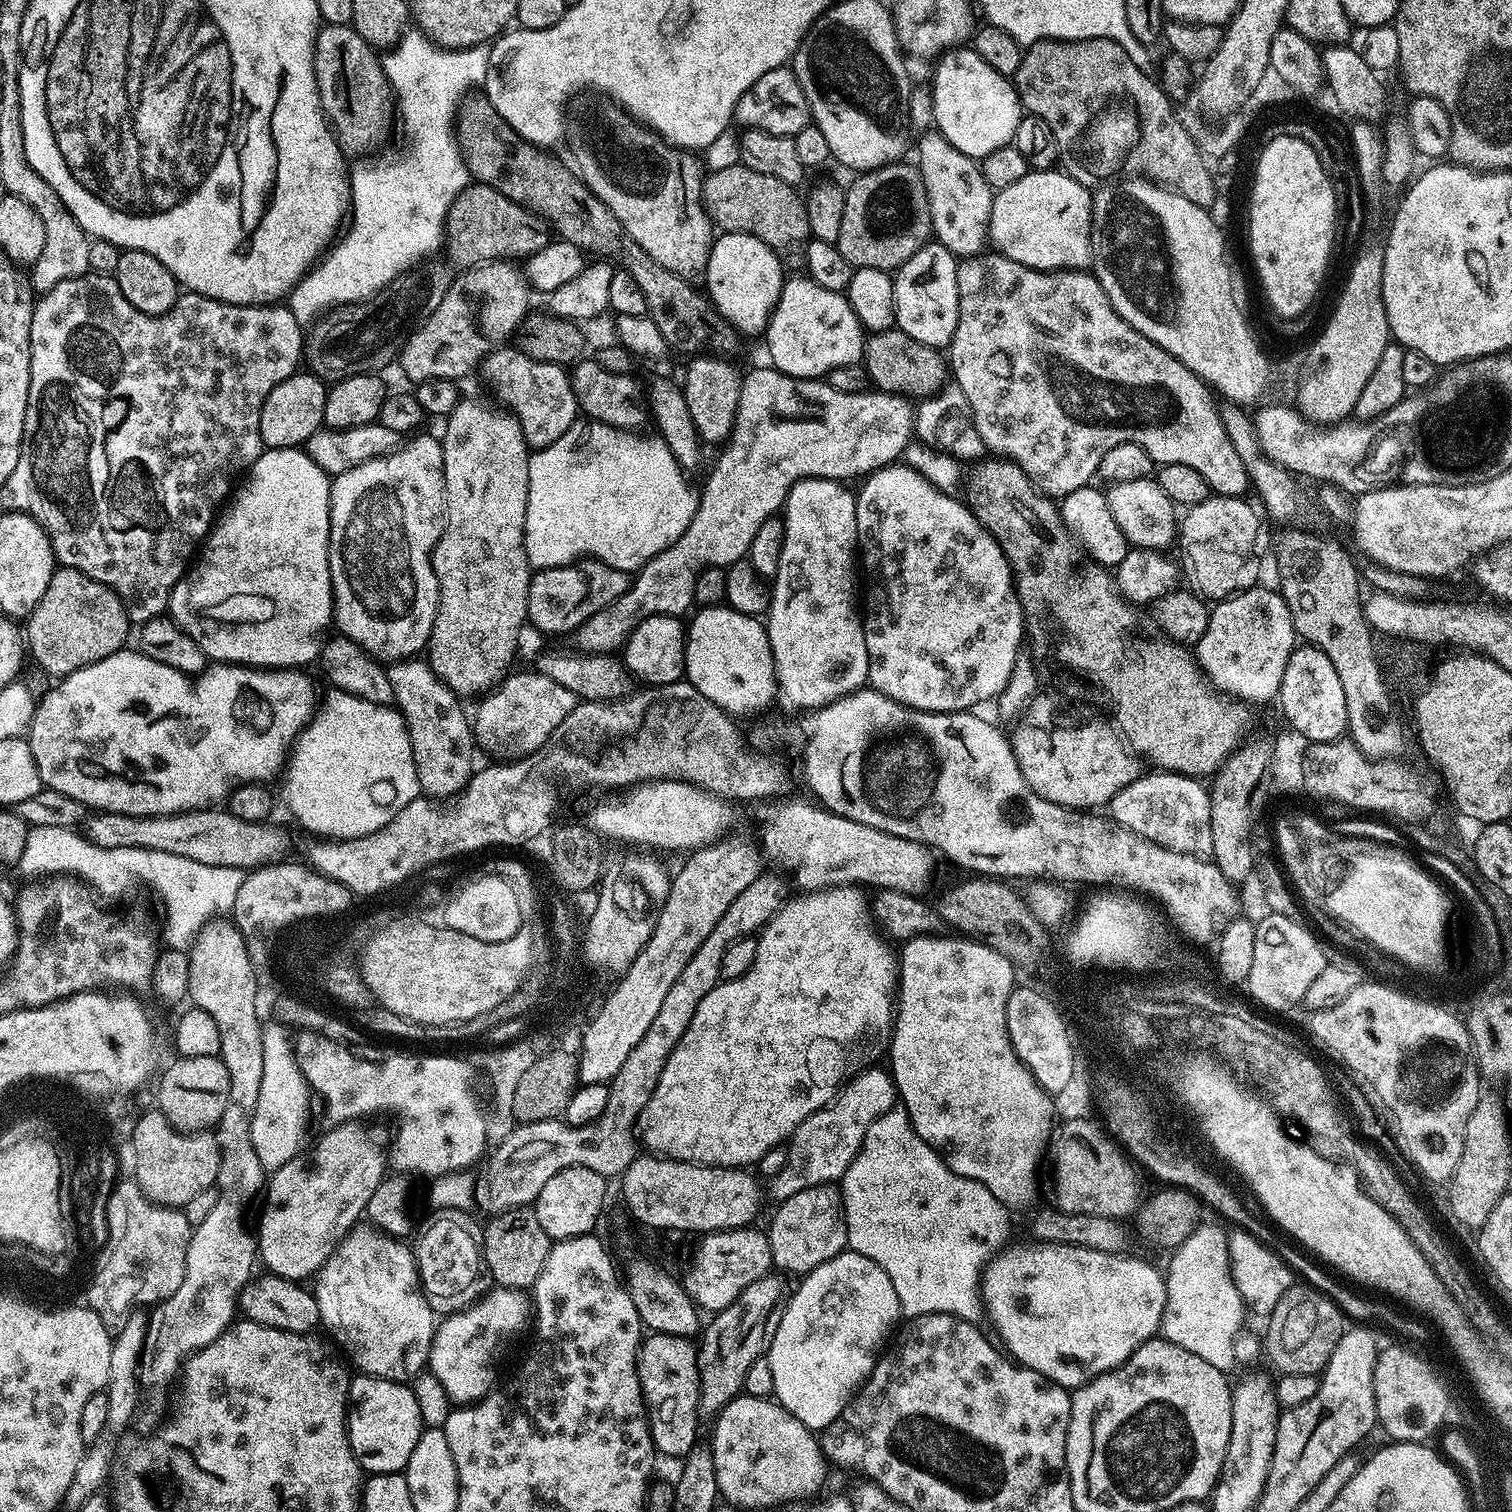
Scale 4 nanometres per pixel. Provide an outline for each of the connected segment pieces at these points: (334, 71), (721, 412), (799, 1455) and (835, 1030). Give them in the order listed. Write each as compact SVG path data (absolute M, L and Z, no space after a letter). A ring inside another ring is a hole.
M324 24L316 33L316 45L314 46L314 74L316 85L320 95L320 107L324 109L324 115L343 151L363 153L371 140L380 140L388 130L388 126L394 122L394 97L392 87L384 74L381 57L377 49L363 40L352 29L351 24Z
M707 354L689 359L687 363L682 391L690 410L690 418L694 418L694 426L705 445L723 445L732 435L734 418L738 414L741 369L736 369L729 359Z
M747 1394L735 1396L718 1413L711 1428L716 1491L740 1508L802 1498L805 1492L824 1482L829 1465L819 1439L813 1429L798 1422L775 1399Z
M845 886L829 888L822 892L796 894L800 896L794 897L793 900L791 897L780 905L780 909L771 920L760 929L754 966L750 966L750 970L746 970L746 974L738 978L721 980L714 986L714 990L710 990L710 994L706 994L706 998L702 998L702 1002L698 1002L698 1010L694 1010L694 1018L690 1018L686 1034L682 1034L670 1058L666 1058L658 1084L654 1086L650 1102L646 1102L638 1121L639 1143L643 1147L645 1144L649 1153L666 1156L670 1160L681 1160L687 1164L707 1164L713 1168L744 1168L755 1165L762 1158L762 1154L766 1154L766 1150L784 1144L801 1122L835 1098L859 1060L868 1060L875 1052L885 1051L894 1019L894 991L898 984L898 974L894 969L894 952L883 944L885 941L876 932L877 937L872 933L873 927L870 924L869 927L864 921L866 904L860 901L856 892L859 891L855 887Z

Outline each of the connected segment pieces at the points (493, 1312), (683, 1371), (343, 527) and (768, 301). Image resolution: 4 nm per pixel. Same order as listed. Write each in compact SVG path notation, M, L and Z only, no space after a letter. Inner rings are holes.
M493 1287L471 1307L443 1317L436 1325L427 1365L456 1406L471 1404L493 1387L492 1351L530 1316L530 1300L519 1288Z
M653 1332L645 1335L636 1354L636 1369L640 1379L640 1393L644 1396L644 1411L652 1446L664 1456L683 1458L691 1448L697 1447L698 1421L698 1351L689 1337Z
M417 435L389 456L374 458L338 474L330 490L330 578L334 624L343 635L361 644L384 662L412 658L425 651L440 601L432 552L444 533L444 463L442 444L432 436Z
M725 232L713 239L708 269L702 273L703 279L708 279L706 295L745 337L755 332L763 333L776 309L786 279L784 268L776 256L779 256L777 249L750 234Z

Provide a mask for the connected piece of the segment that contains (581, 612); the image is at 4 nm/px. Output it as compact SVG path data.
M581 558L574 564L558 568L542 568L532 573L528 587L528 619L540 632L556 632L559 628L580 628L595 612L610 606L621 596L630 583L629 573L621 568L611 568L601 560Z

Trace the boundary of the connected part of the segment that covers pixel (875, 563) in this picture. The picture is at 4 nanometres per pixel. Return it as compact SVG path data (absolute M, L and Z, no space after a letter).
M897 462L895 464L887 464L885 468L877 468L876 471L868 473L863 477L862 483L864 484L855 493L856 497L856 543L858 545L858 556L862 561L862 572L868 575L868 597L863 597L862 600L862 619L864 621L864 637L866 638L866 654L868 655L868 684L875 688L877 692L882 693L884 696L889 696L892 700L897 700L899 704L904 704L907 708L916 708L920 712L963 712L965 710L975 709L975 704L980 704L983 700L995 701L997 696L1007 684L1010 678L1011 670L1018 661L1020 656L1020 644L1022 648L1022 641L1025 639L1026 633L1024 631L1024 615L1022 614L1022 606L1020 601L1017 600L1014 591L1014 581L1012 578L1012 567L1008 564L1006 554L1002 554L1002 550L998 546L998 542L994 542L994 538L989 534L984 527L974 518L974 514L969 510L968 505L956 500L947 491L935 488L926 477L904 462Z

